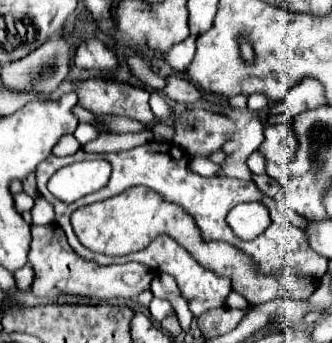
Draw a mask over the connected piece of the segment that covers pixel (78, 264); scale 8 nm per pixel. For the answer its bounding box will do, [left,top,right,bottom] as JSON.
[29,223,156,299]

